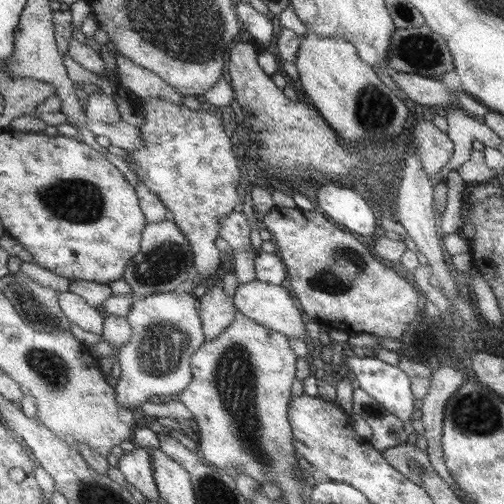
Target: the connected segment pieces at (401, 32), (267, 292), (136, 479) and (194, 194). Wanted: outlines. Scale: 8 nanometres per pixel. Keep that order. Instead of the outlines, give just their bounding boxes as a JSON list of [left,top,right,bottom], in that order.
[[388,24,454,78],[232,279,313,344],[117,446,162,502],[125,98,248,283]]

